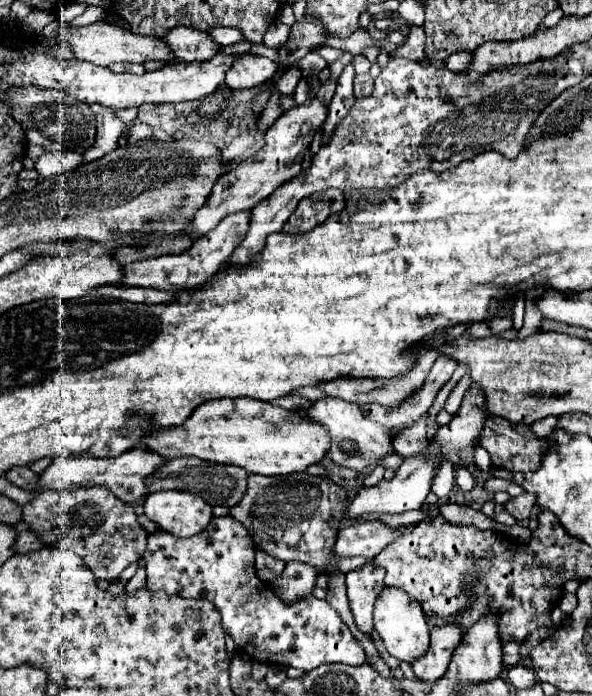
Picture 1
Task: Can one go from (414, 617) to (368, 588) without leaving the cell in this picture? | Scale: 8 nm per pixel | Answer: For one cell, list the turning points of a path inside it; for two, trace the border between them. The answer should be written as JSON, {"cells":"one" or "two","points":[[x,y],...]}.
{"cells":"two","points":[[374,630],[373,607],[375,597],[378,597],[378,594],[382,591],[382,588],[385,587],[386,584]]}

